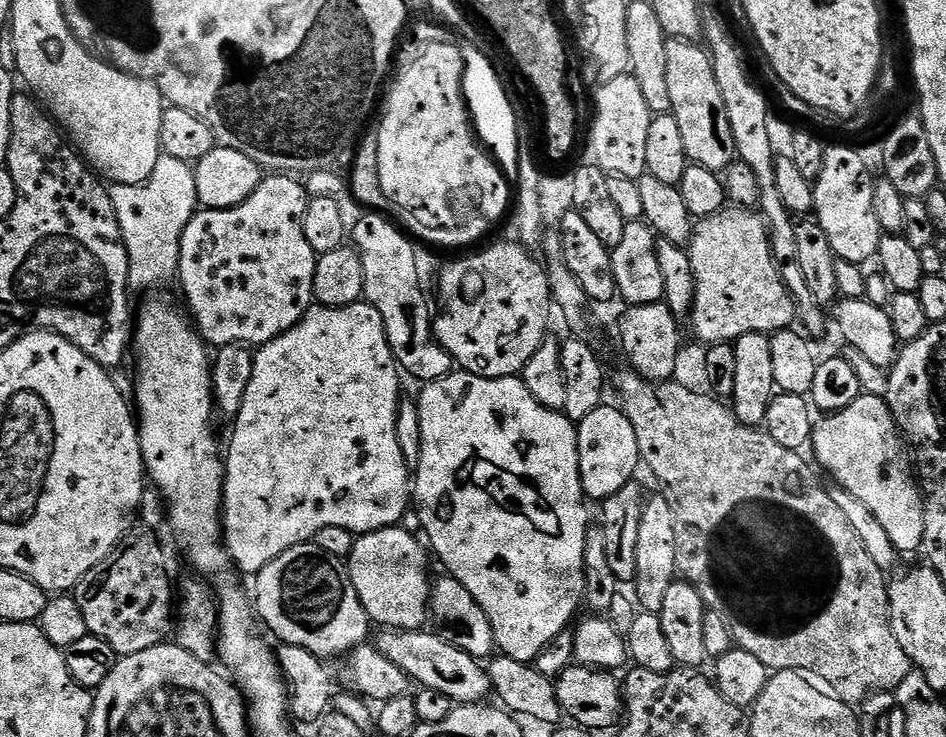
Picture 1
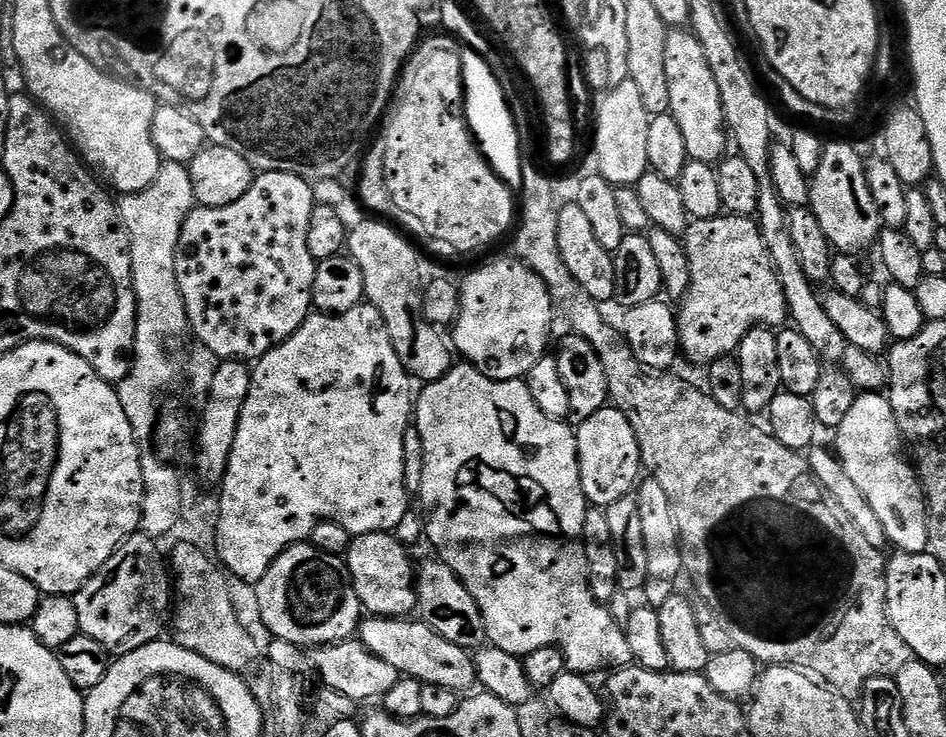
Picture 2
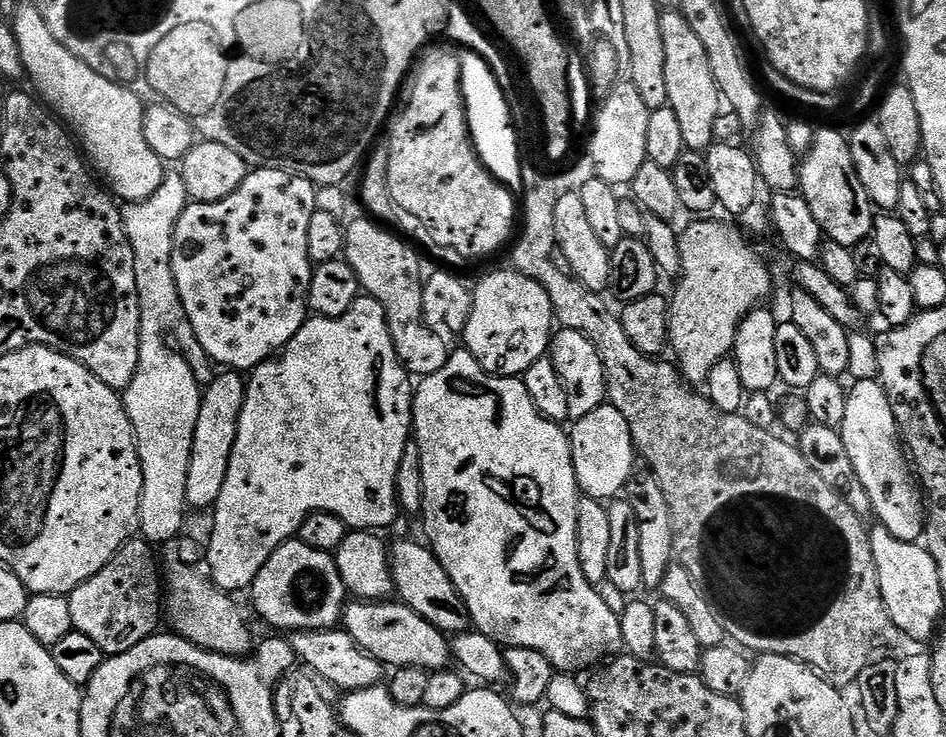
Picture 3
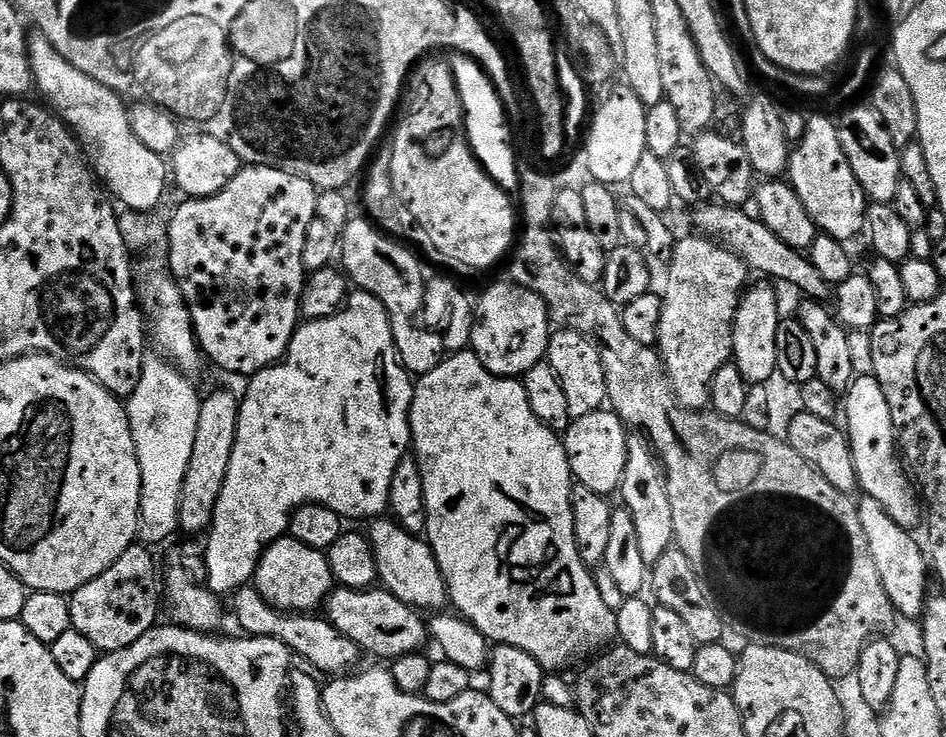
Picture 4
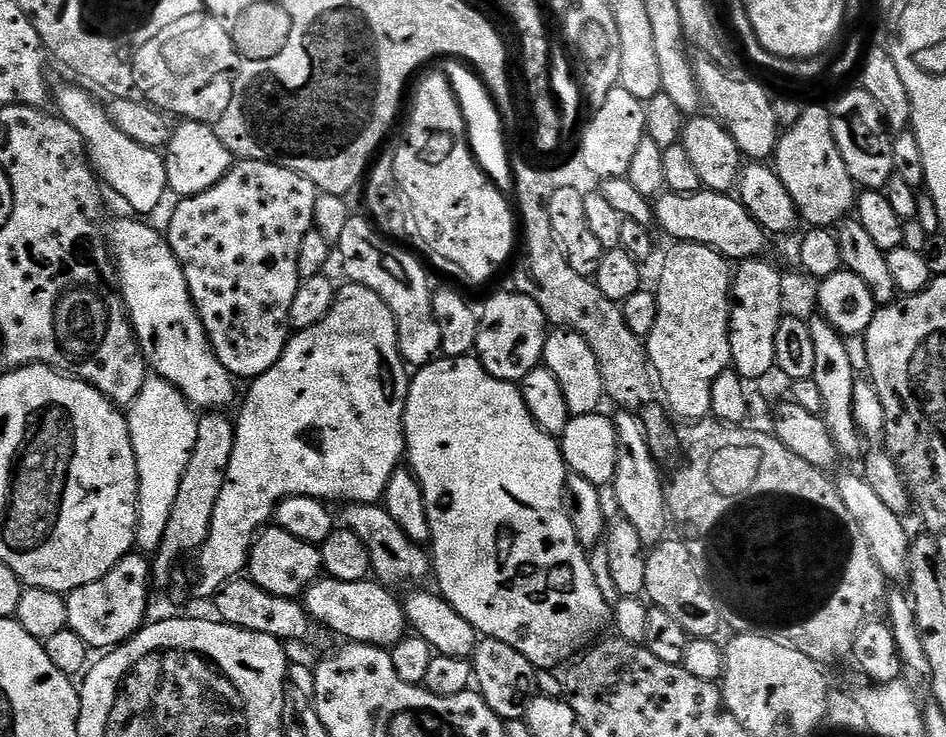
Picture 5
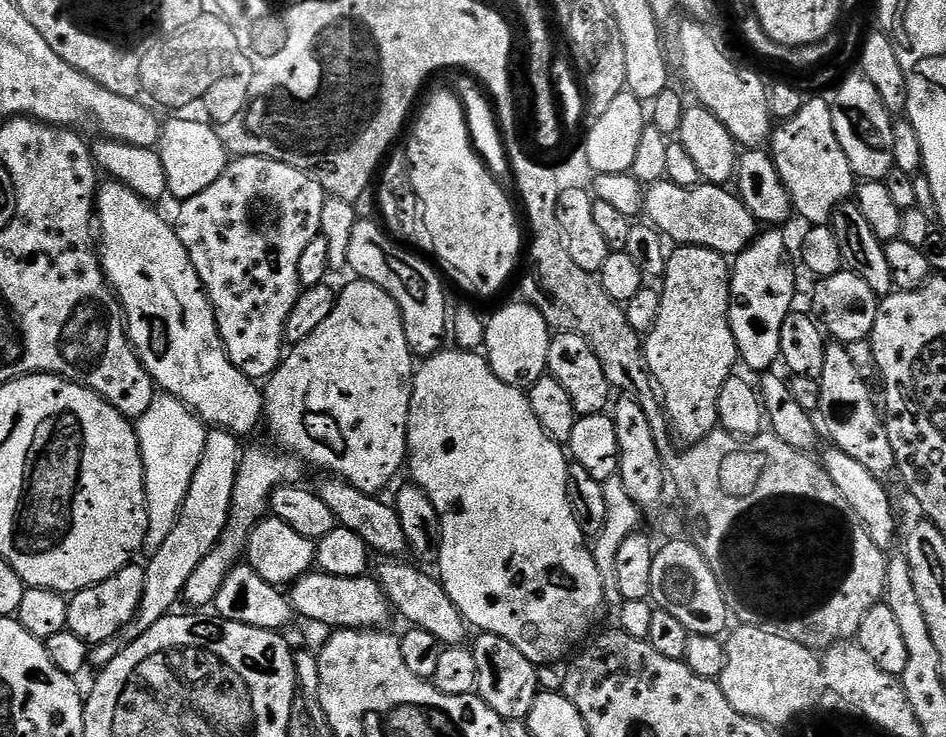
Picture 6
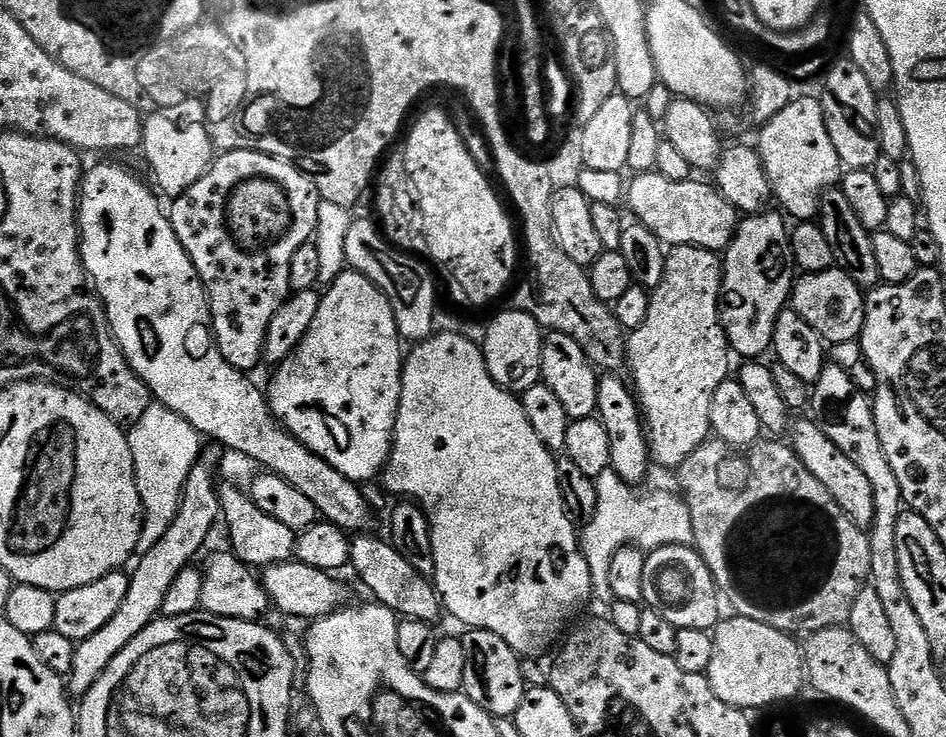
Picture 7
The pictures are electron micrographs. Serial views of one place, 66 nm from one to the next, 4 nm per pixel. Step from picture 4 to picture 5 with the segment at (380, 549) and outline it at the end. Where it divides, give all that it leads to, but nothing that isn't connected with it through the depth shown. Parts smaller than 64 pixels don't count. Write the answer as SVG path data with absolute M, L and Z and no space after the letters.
M379 503L348 504L345 507L343 527L353 532L366 546L372 563L375 579L385 586L392 584L412 584L415 580L429 579L430 556L419 544L413 544L406 534L390 518L390 514Z

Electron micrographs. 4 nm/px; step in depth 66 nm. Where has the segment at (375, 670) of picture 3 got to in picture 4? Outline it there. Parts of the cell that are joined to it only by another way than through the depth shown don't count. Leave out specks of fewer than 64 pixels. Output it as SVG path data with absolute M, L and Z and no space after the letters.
M245 586L231 593L232 612L240 623L241 633L248 636L261 636L274 638L288 647L288 651L306 660L311 669L317 673L325 672L325 677L340 678L351 673L357 667L362 649L353 640L337 632L335 626L326 618L320 620L316 614L297 614L294 612L280 611L273 604L268 604L255 586Z

